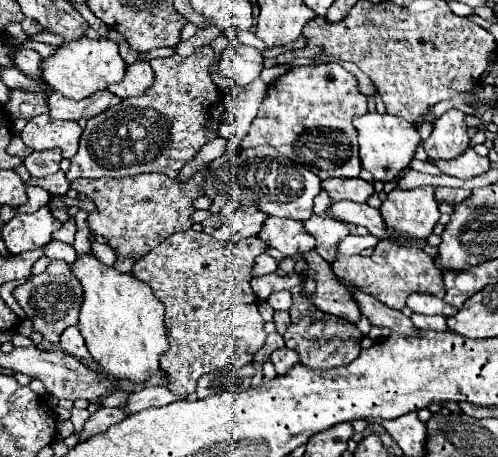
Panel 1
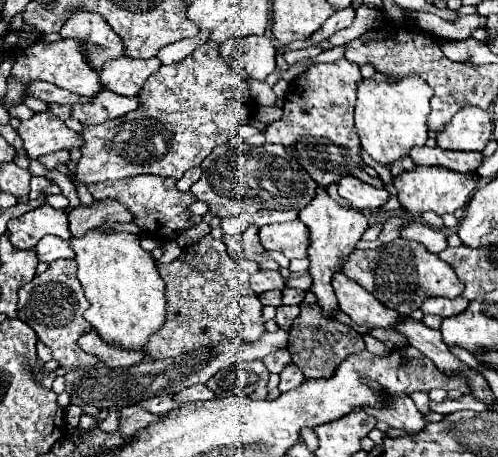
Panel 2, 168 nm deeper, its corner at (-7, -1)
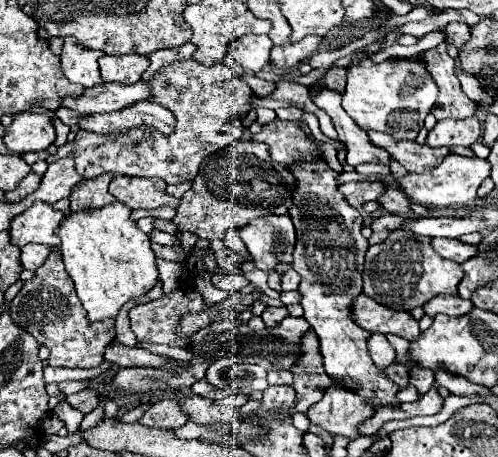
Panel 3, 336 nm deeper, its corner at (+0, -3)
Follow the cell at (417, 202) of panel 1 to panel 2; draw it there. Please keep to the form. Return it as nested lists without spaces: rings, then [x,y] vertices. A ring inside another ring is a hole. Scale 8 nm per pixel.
[[[416,167],[412,171],[404,171],[394,181],[402,211],[410,219],[416,219],[416,221],[422,219],[422,215],[426,211],[434,211],[440,217],[446,213],[454,213],[456,209],[460,209],[468,203],[476,185],[478,183],[472,179],[472,175],[458,175],[458,173],[452,173],[450,169],[444,169],[444,167]]]

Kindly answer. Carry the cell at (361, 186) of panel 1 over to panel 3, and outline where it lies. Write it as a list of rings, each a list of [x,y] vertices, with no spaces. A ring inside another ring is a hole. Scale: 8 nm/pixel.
[[[348,182],[341,185],[341,193],[345,195],[345,201],[353,207],[361,207],[363,203],[375,201],[383,193],[381,183]]]

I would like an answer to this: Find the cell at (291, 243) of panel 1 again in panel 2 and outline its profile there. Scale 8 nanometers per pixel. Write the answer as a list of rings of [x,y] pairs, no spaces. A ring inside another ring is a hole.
[[[302,221],[274,223],[260,227],[260,243],[264,249],[274,249],[286,257],[308,257],[310,233]]]

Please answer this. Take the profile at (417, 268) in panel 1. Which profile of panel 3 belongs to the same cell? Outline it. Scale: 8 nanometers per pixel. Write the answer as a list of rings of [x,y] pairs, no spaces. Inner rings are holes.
[[[395,229],[383,243],[369,247],[365,255],[363,293],[387,307],[401,311],[421,307],[435,295],[457,295],[457,285],[463,279],[463,269],[459,263],[443,259],[433,249],[431,241],[433,237],[421,237],[405,229]]]

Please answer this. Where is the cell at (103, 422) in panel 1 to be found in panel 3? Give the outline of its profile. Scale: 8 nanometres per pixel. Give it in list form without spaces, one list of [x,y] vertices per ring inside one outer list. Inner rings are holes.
[[[165,399],[161,403],[155,403],[147,409],[147,413],[141,417],[141,423],[147,427],[167,427],[167,429],[177,429],[183,427],[189,421],[189,415],[181,409],[179,401],[175,399]]]

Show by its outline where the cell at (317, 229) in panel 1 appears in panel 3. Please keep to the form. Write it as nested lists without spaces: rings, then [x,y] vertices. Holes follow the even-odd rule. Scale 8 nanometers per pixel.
[[[325,159],[301,161],[287,167],[297,181],[297,187],[293,191],[293,207],[289,209],[297,231],[293,269],[301,275],[299,293],[303,295],[303,317],[309,321],[319,337],[325,371],[329,373],[329,377],[355,387],[359,395],[373,399],[375,409],[385,405],[397,405],[399,385],[393,383],[385,375],[385,371],[375,367],[367,351],[367,339],[371,333],[361,329],[351,319],[353,301],[363,291],[365,251],[369,249],[367,239],[361,235],[361,213],[351,207],[337,191],[339,173],[333,171],[325,163]]]

